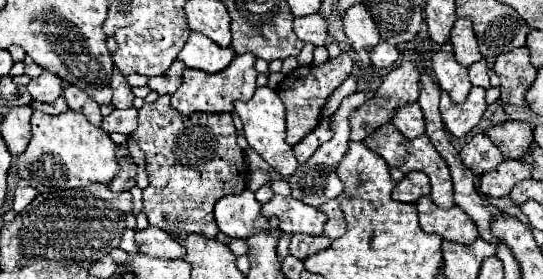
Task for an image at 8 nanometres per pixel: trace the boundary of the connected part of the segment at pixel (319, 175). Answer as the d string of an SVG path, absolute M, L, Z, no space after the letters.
M359 90L355 92L353 96L349 96L349 98L345 98L345 100L341 102L339 110L337 110L337 112L333 114L333 118L331 118L333 138L331 138L327 144L319 146L317 152L315 152L305 164L301 164L301 166L297 168L295 176L289 178L289 186L291 186L291 196L293 196L293 198L301 200L303 204L309 204L309 206L317 208L317 206L321 206L323 202L327 202L327 200L331 200L331 198L337 198L337 196L343 192L343 184L341 184L341 180L339 180L335 168L337 168L339 160L345 156L347 146L349 146L349 114L351 114L355 108L359 108L359 104L363 104L365 100L372 98L374 94L372 90Z

